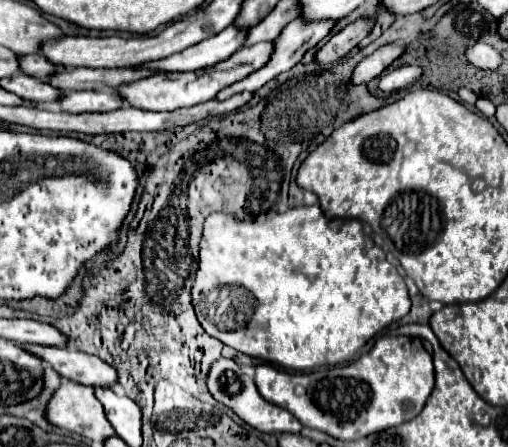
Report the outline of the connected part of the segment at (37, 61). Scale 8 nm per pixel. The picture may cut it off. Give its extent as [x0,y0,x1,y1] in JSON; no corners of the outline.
[17,53,55,81]

